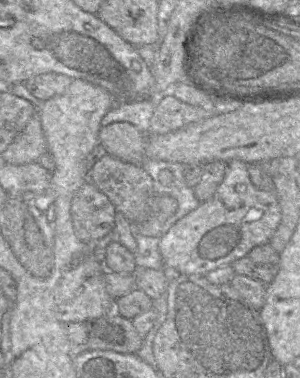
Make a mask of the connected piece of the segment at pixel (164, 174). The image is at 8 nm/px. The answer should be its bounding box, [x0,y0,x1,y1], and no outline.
[141,160,201,234]

